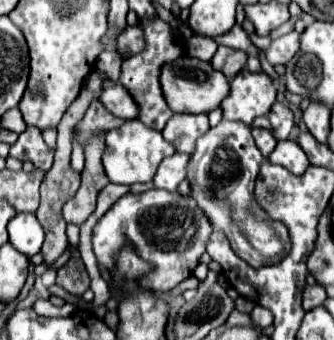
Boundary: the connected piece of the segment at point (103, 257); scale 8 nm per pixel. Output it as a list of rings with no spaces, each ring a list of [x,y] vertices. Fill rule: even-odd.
[[[153,188],[143,194],[125,194],[107,210],[93,228],[93,252],[103,268],[111,268],[113,256],[123,248],[121,244],[131,242],[143,260],[155,264],[155,270],[143,278],[143,284],[153,290],[169,292],[193,274],[211,232],[213,226],[209,218],[197,208],[191,196]]]

